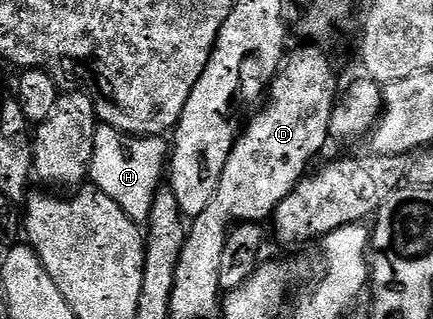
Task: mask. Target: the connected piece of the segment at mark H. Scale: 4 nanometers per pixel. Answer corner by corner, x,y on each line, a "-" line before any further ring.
98,125
88,181
103,191
135,223
148,223
151,204
162,189
171,146
164,137
139,138
121,133
113,126

